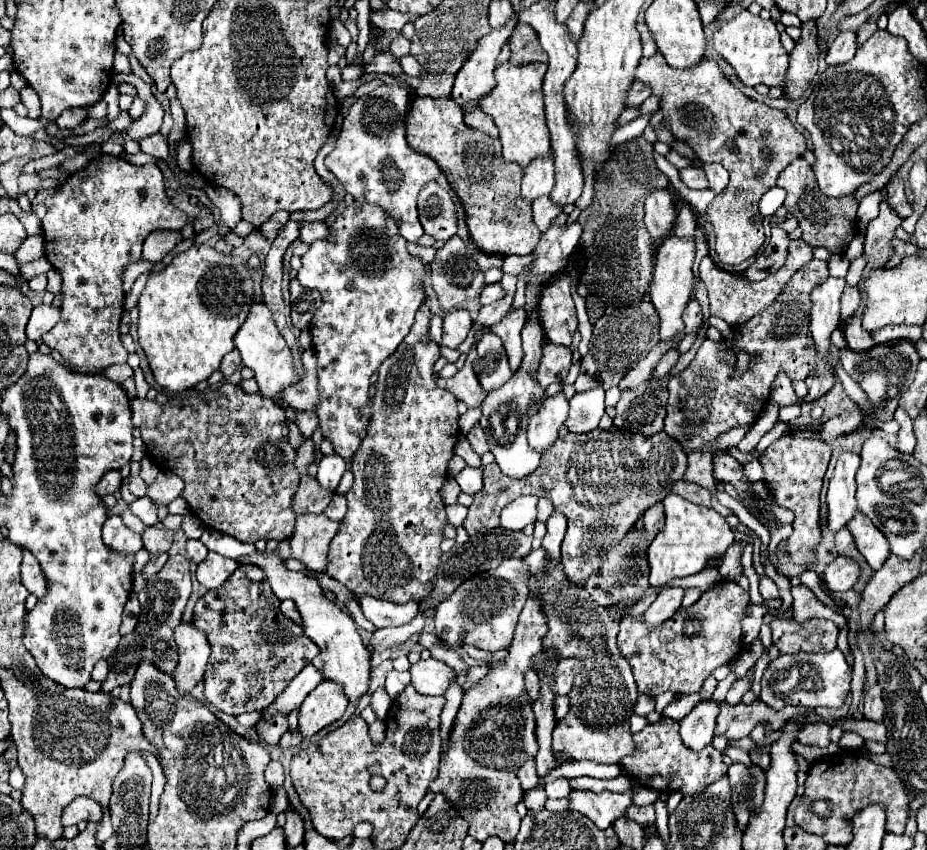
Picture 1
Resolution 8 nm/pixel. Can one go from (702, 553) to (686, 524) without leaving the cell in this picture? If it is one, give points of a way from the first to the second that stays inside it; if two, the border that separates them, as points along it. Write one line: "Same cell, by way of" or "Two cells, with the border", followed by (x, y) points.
Same cell, by way of (696, 541)

